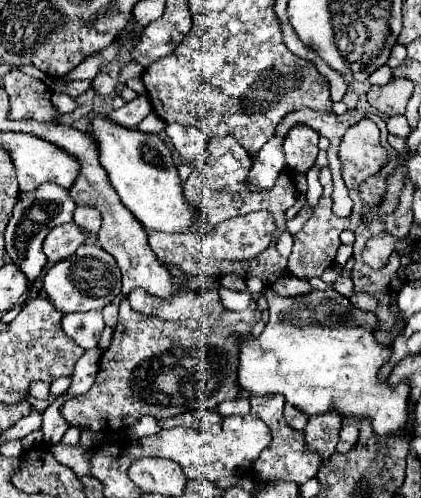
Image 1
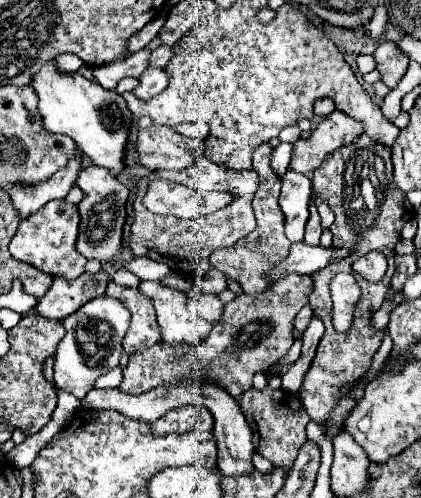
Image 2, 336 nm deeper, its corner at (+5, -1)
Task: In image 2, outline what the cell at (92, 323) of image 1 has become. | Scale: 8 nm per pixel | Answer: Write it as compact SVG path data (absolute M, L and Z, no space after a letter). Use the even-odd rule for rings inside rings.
M109 296L95 298L71 316L67 316L63 320L67 334L59 342L57 352L53 356L53 378L57 388L71 392L79 400L83 400L85 394L93 388L95 380L119 364L121 340L129 328L129 318L131 316L127 308L119 300Z

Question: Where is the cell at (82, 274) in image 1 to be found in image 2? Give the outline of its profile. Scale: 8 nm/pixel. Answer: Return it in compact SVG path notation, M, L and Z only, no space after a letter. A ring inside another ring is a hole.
M107 270L97 274L83 272L79 278L53 278L51 288L39 298L35 310L51 320L65 320L69 314L77 312L83 304L105 294L109 284Z

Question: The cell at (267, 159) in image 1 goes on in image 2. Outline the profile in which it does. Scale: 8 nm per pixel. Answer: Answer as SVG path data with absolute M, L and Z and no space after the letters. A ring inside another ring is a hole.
M261 144L261 148L257 148L253 154L253 170L259 174L259 188L253 198L253 210L257 214L257 228L249 236L239 240L235 246L217 250L209 258L211 266L215 266L227 278L233 278L235 282L239 282L245 294L261 294L273 286L273 282L269 280L269 268L285 260L285 256L289 254L289 246L291 246L285 236L285 228L283 228L285 216L277 204L279 190L281 190L281 178L271 170L271 154L273 154L273 146L269 144Z

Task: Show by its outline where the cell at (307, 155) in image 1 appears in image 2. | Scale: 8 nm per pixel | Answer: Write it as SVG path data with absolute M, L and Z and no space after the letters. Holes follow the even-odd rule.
M287 170L281 180L283 188L279 196L279 206L285 214L285 234L291 242L299 242L303 240L303 230L309 216L313 184L305 174L297 174L293 170Z

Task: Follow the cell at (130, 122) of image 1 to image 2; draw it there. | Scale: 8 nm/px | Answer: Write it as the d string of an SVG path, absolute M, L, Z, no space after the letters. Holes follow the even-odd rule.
M149 66L141 78L139 78L139 86L133 90L133 94L139 100L151 100L153 96L157 96L161 90L167 88L167 72L163 68L153 68Z

